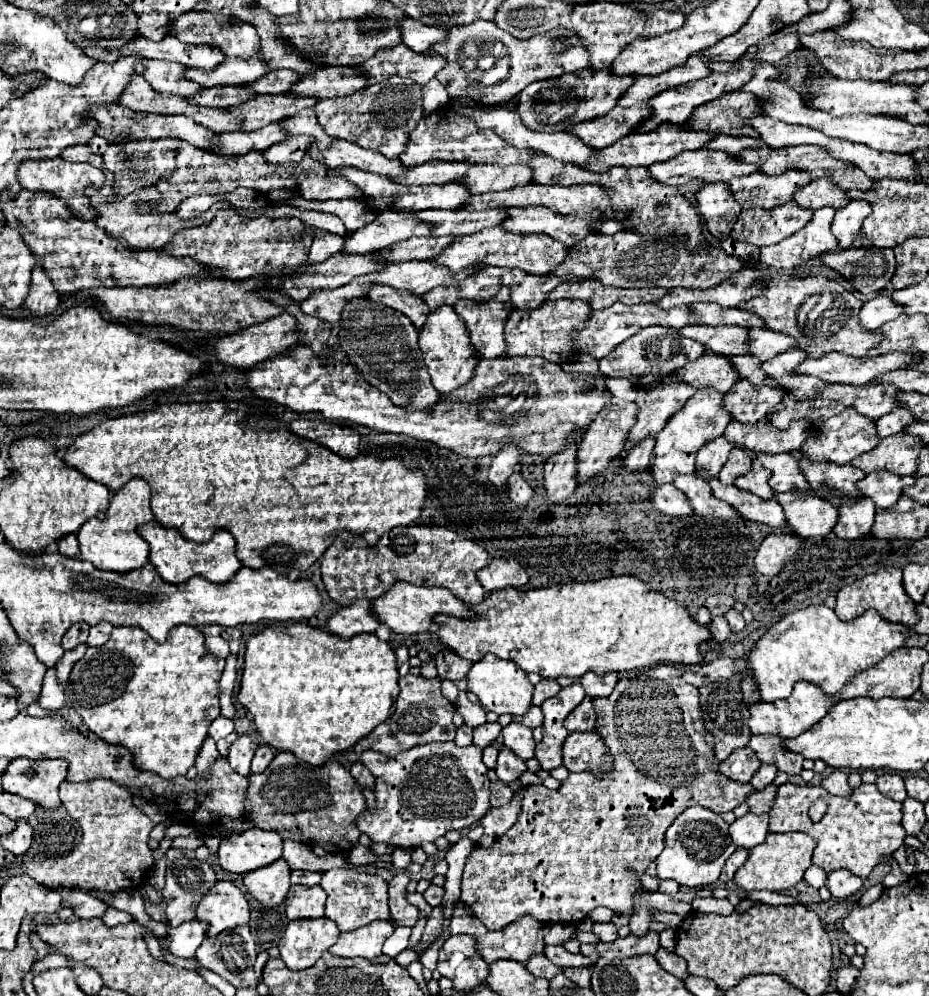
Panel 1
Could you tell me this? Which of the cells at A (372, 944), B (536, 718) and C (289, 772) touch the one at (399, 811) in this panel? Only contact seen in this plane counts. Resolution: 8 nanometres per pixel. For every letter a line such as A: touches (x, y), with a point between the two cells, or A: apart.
A: apart
B: apart
C: touches (355, 821)

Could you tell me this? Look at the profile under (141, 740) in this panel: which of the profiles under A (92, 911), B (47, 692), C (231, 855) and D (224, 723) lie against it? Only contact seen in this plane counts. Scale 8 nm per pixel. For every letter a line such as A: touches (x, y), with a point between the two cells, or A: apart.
A: apart
B: touches (65, 695)
C: apart
D: touches (210, 724)

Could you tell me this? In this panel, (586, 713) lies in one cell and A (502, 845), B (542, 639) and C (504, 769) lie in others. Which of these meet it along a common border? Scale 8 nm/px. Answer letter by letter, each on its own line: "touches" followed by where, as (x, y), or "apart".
A: touches (594, 713)
B: apart
C: apart

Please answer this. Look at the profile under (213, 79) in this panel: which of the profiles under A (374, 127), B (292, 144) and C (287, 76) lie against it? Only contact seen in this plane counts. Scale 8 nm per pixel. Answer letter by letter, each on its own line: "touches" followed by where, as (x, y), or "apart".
A: apart
B: apart
C: touches (259, 77)

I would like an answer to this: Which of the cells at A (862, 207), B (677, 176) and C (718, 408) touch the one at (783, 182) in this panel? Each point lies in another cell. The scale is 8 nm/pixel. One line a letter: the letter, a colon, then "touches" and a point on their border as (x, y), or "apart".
A: apart
B: touches (743, 175)
C: apart

